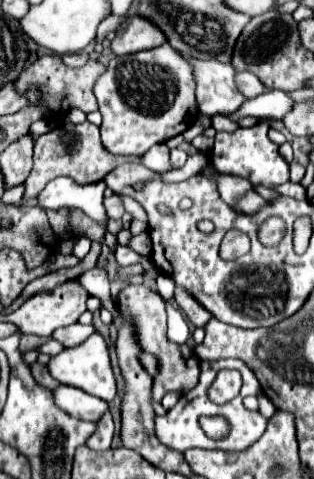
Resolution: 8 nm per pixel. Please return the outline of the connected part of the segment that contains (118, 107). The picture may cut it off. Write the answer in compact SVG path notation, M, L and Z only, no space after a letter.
M168 44L112 58L108 70L94 86L102 114L100 134L104 148L112 154L142 156L154 144L182 134L198 116L194 92L196 78L192 64Z

